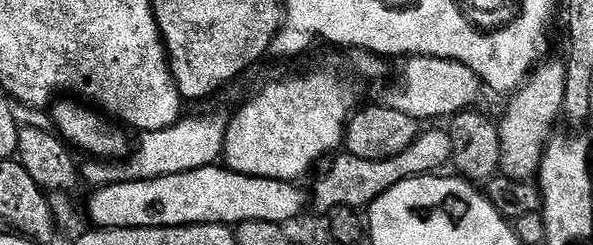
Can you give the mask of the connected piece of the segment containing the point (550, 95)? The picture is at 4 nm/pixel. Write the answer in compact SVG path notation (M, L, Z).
M561 59L546 60L535 67L518 91L509 97L506 113L498 124L500 134L500 172L512 180L533 181L542 164L546 146L555 135L554 123L562 116L566 66Z

